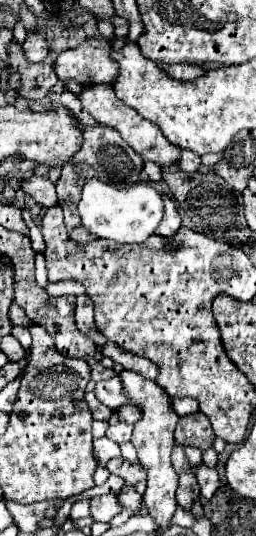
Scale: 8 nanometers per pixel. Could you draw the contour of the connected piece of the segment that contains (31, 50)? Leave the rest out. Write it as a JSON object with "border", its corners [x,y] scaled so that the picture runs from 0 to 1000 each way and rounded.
{"border":[[[148,60],[141,63],[117,63],[102,71],[86,93],[94,93],[94,101],[102,101],[102,108],[117,116],[168,116],[184,112],[191,103],[188,82],[180,82],[172,67],[148,63]]]}

